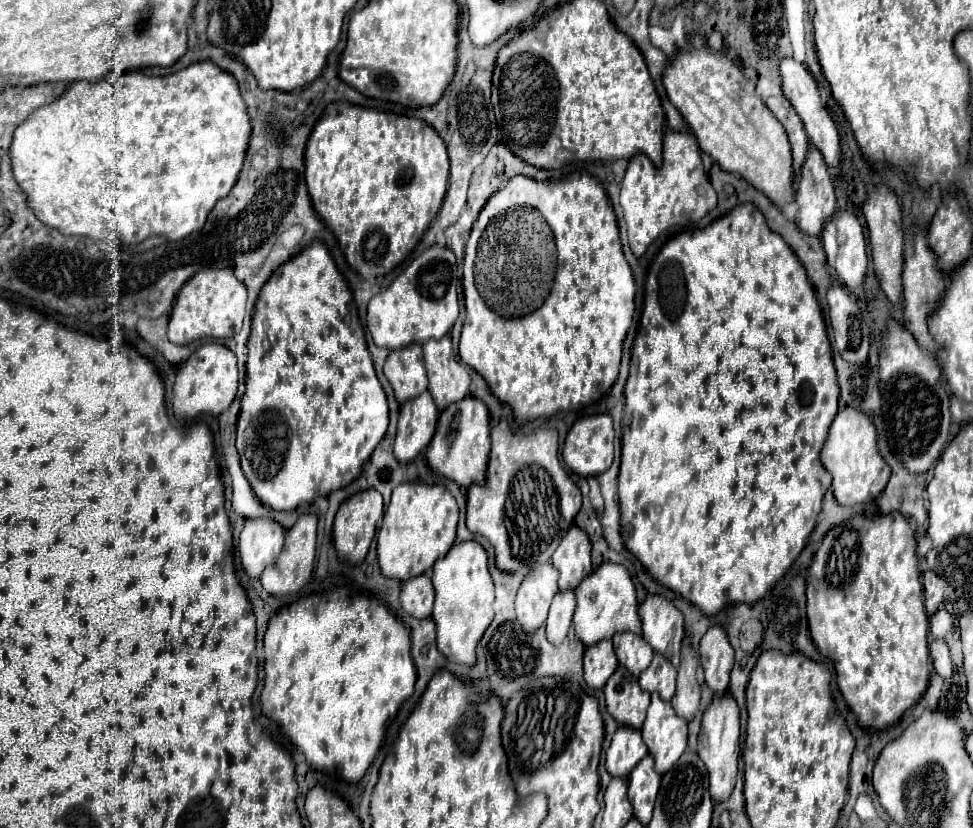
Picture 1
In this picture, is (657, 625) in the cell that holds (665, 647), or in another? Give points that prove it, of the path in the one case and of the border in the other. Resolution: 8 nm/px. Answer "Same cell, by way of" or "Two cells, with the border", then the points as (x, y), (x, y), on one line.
Same cell, by way of (656, 636)

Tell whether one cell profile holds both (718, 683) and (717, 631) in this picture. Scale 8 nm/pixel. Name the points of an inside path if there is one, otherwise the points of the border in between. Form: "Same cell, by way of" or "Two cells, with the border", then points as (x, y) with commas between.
Same cell, by way of (712, 680)

